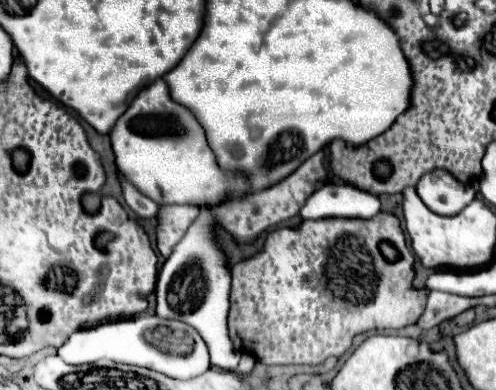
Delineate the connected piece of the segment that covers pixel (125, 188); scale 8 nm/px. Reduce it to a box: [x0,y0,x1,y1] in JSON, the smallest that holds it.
[118,171,160,219]

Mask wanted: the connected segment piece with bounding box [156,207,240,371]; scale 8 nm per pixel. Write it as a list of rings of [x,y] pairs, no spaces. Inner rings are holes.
[[[200,207],[200,217],[198,221],[194,221],[188,229],[188,233],[184,235],[184,239],[174,247],[172,255],[166,259],[160,275],[158,275],[158,283],[156,283],[156,315],[162,319],[178,319],[184,321],[188,325],[192,325],[200,337],[206,341],[208,349],[210,349],[210,359],[212,365],[224,371],[234,371],[238,361],[240,361],[240,351],[234,349],[230,337],[228,337],[228,327],[226,327],[226,317],[228,317],[228,293],[230,293],[230,269],[226,267],[226,257],[224,253],[218,249],[218,245],[214,243],[212,237],[212,217],[208,217],[208,207]]]

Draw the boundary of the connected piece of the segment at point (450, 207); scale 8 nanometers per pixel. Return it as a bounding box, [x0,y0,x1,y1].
[416,169,476,215]

